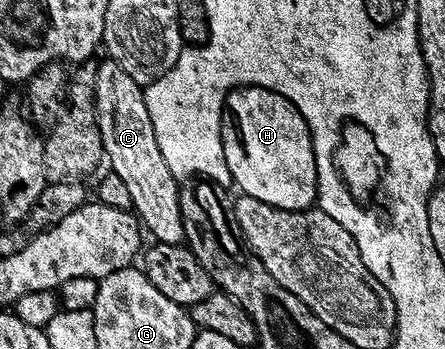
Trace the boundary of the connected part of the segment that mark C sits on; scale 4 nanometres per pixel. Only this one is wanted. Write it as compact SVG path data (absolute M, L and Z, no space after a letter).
M111 58L101 59L96 65L96 117L98 130L102 134L102 146L106 157L107 167L111 172L126 182L130 190L132 208L141 225L156 235L155 239L161 244L184 244L184 218L180 209L180 184L166 166L166 158L162 158L162 150L158 146L158 138L154 134L154 122L150 122L150 110L146 110L144 88L118 66L118 62Z

